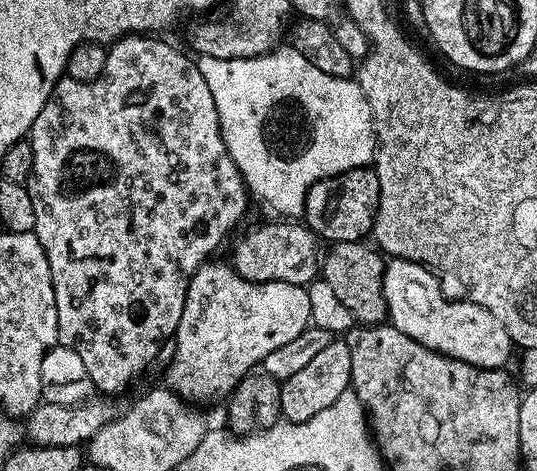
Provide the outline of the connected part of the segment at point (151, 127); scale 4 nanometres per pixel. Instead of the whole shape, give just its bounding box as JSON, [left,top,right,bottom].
[24,34,246,394]

